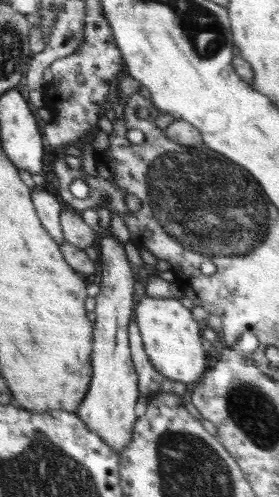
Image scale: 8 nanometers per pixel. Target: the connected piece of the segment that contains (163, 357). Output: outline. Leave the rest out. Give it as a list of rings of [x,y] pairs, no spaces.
[[[142,296],[136,305],[136,324],[143,340],[145,352],[155,368],[165,377],[181,383],[199,382],[206,368],[206,352],[202,350],[200,326],[190,310],[178,299]]]

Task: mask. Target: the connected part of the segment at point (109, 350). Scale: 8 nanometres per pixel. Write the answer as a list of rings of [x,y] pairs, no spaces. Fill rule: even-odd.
[[[110,227],[101,234],[100,240],[100,266],[101,282],[100,291],[95,296],[95,309],[93,314],[96,319],[96,356],[92,357],[92,364],[96,364],[96,380],[91,382],[91,390],[88,391],[86,399],[78,408],[78,415],[83,419],[84,424],[91,429],[92,432],[99,433],[111,448],[120,453],[131,442],[134,436],[134,428],[136,422],[136,414],[134,408],[140,397],[138,373],[135,369],[134,359],[131,356],[130,347],[130,320],[132,320],[132,312],[134,312],[134,274],[130,268],[130,262],[126,258],[124,246],[110,232]]]

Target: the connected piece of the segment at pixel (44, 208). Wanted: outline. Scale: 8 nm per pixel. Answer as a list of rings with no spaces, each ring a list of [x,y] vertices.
[[[36,187],[32,189],[32,201],[39,211],[39,219],[42,221],[43,227],[60,244],[65,242],[59,219],[60,213],[63,211],[63,204],[57,196],[46,191],[44,187]]]

